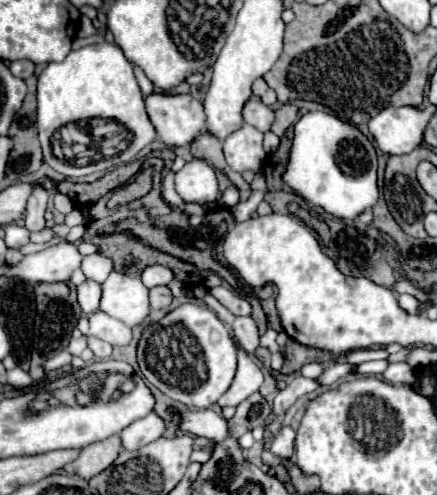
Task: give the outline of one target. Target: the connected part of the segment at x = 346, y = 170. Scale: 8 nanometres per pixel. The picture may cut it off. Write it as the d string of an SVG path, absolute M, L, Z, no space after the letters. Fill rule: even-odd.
M312 110L300 116L300 120L294 124L294 140L282 178L296 194L300 194L310 204L324 208L336 218L352 220L378 202L376 168L376 150L356 126L324 110ZM346 144L348 150L354 150L354 154L342 158L338 156L338 152Z

